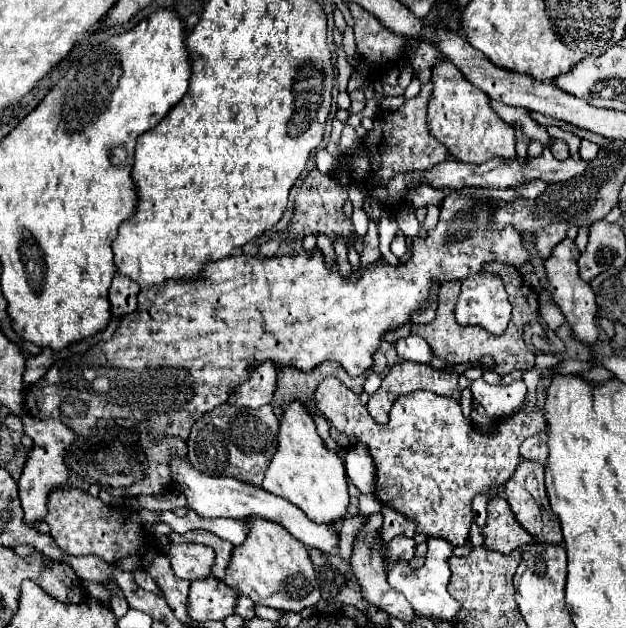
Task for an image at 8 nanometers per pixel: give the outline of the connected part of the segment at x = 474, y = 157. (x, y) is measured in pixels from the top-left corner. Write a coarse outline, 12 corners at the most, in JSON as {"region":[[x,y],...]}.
{"region":[[451,63],[433,67],[431,135],[457,161],[515,157],[515,129]]}

